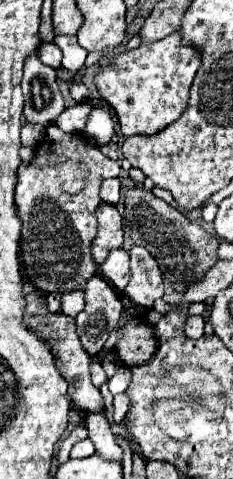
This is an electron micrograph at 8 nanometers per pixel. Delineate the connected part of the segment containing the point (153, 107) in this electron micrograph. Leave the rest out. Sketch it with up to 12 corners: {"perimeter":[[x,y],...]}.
{"perimeter":[[172,33],[122,51],[94,85],[120,131],[152,135],[188,107],[200,51]]}

